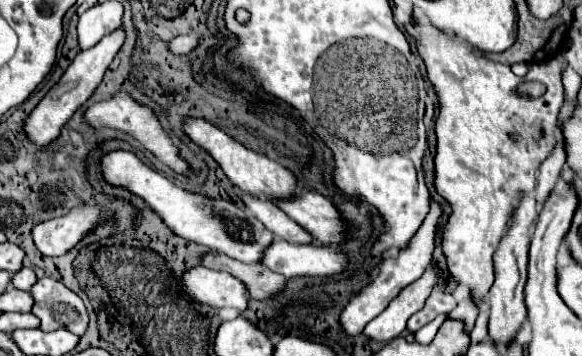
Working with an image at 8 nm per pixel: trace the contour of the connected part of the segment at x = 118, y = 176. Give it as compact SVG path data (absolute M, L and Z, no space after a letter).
M112 151L102 159L104 179L116 187L124 187L130 193L142 197L162 219L164 223L180 237L194 241L198 245L220 251L232 259L244 263L260 263L262 253L274 241L274 235L250 213L236 207L228 197L226 199L210 199L206 195L188 193L162 177L158 171L142 163L130 151Z

